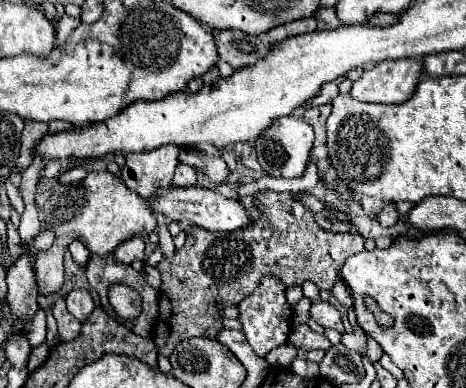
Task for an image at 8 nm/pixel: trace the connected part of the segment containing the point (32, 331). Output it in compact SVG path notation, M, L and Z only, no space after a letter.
M39 308L35 318L25 324L25 336L29 338L31 346L41 346L45 342L45 310Z

